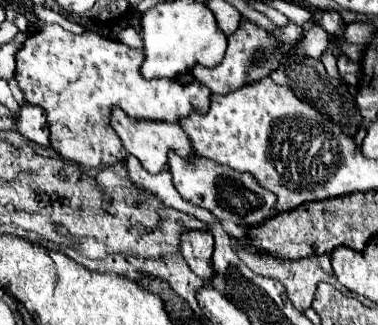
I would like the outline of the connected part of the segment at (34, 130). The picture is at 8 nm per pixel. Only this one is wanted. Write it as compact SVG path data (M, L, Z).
M24 103L20 107L18 117L16 117L16 131L20 135L24 135L26 139L32 139L34 143L42 145L42 147L50 145L48 127L46 127L46 113L38 105Z

